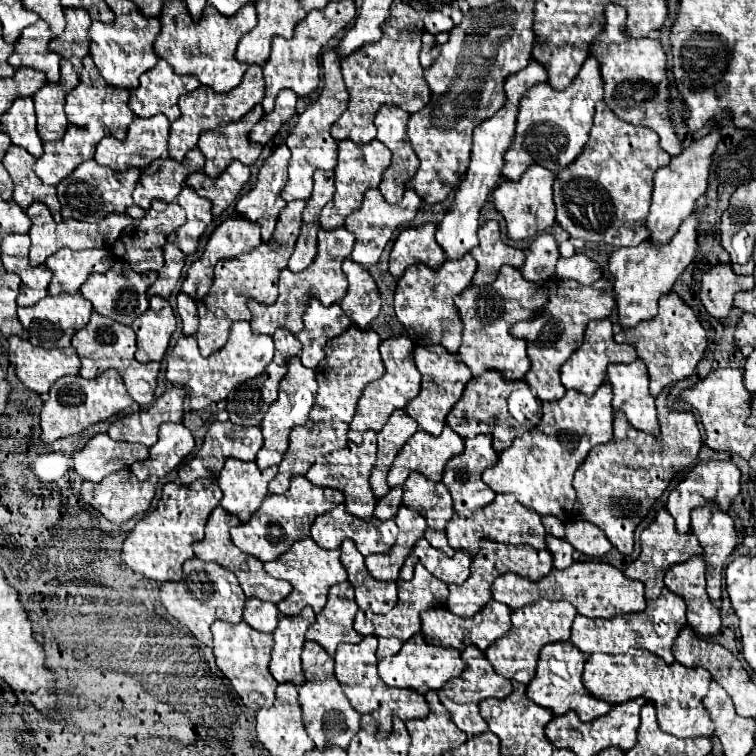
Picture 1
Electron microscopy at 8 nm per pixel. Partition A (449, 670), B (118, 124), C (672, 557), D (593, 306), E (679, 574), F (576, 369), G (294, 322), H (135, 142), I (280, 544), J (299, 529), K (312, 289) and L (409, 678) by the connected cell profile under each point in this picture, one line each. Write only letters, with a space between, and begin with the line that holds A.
A L
B
C
D
E
F
G K
H
I J

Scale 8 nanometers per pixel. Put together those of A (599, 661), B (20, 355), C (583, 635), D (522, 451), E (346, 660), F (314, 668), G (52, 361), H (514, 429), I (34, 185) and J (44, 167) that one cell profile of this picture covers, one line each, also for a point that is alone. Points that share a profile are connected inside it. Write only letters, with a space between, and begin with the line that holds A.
A
B G
C
D
E
F
H
I
J

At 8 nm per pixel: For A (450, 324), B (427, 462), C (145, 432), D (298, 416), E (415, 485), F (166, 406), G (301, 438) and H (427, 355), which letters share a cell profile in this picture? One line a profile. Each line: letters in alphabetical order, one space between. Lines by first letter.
A
B
C F
D
E
G
H

